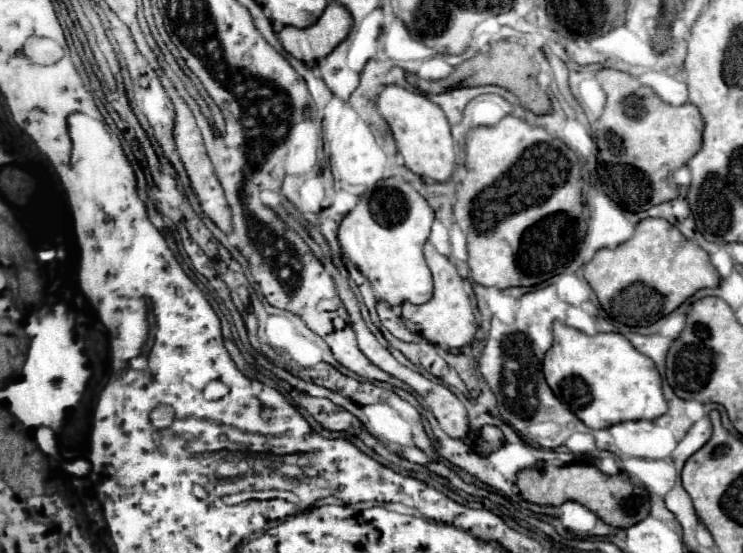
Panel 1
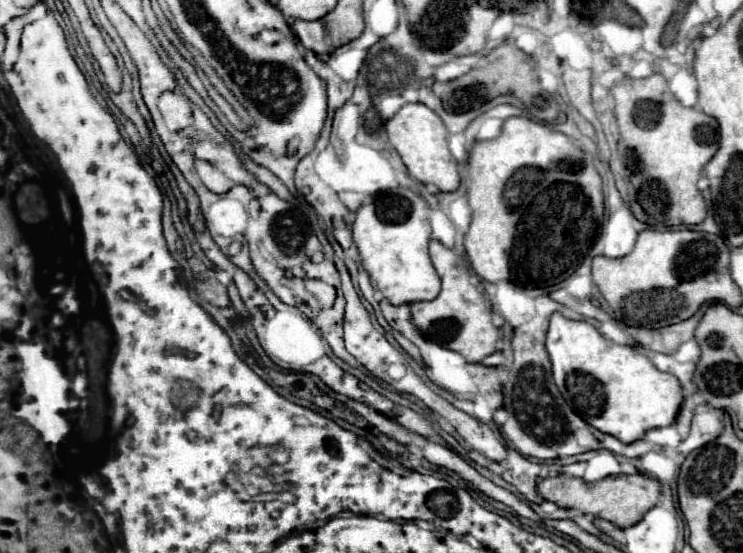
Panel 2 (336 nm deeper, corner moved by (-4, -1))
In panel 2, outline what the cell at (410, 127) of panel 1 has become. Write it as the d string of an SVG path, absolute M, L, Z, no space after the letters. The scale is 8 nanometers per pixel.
M409 103L403 105L387 123L385 123L387 135L391 145L401 155L405 167L409 169L409 175L419 179L425 185L435 185L439 191L455 191L459 187L459 171L457 161L451 157L451 151L447 147L449 131L445 129L441 117L433 113L427 105L421 103Z

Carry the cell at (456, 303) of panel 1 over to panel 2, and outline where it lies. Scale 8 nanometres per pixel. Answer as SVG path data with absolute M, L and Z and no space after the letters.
M431 241L429 255L435 271L441 277L443 287L433 301L409 305L413 323L417 325L421 335L425 335L425 339L445 349L461 353L469 363L481 363L487 355L497 351L497 339L499 339L499 329L491 321L491 311L485 303L483 291L477 285L473 285L469 265L461 261L451 249L447 249L439 241Z

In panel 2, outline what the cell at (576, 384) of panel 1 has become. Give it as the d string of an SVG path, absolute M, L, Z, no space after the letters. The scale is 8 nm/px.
M561 313L551 315L547 351L553 363L553 379L573 411L623 443L639 441L649 429L667 427L675 421L683 395L673 375L657 371L653 363L633 347L605 339L591 323L571 321Z

